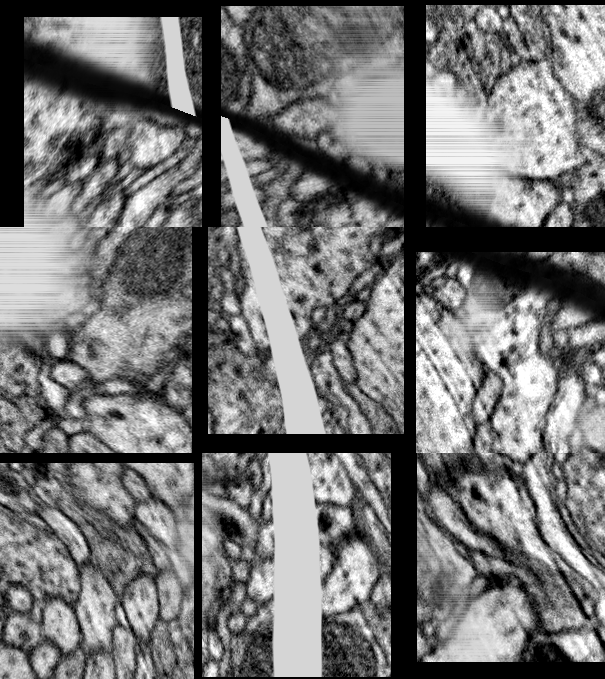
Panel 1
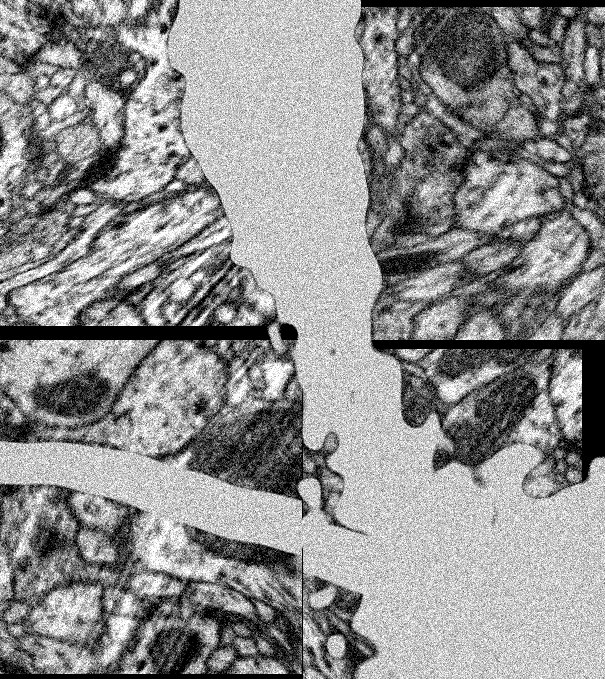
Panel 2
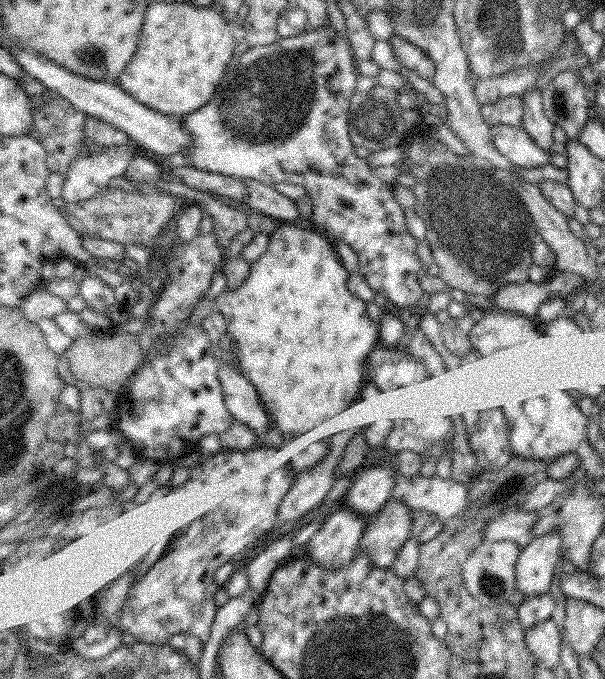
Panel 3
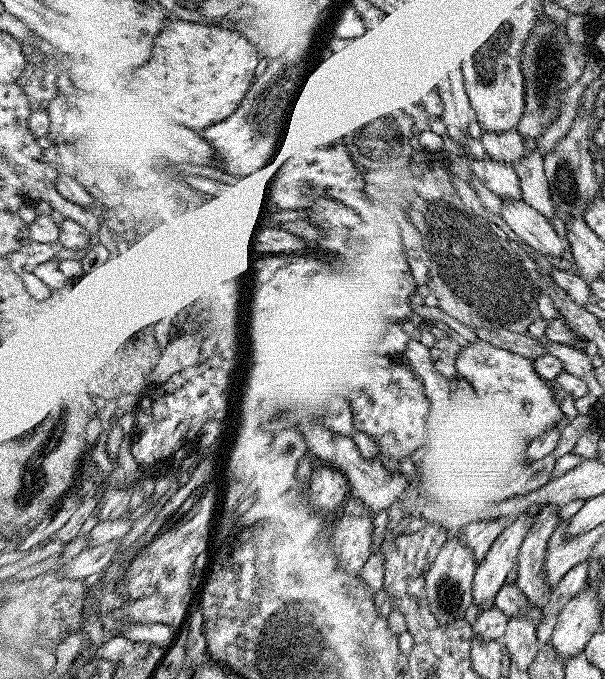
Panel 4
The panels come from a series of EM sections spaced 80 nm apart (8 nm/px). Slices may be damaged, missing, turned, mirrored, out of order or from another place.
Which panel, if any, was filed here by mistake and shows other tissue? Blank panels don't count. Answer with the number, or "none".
none

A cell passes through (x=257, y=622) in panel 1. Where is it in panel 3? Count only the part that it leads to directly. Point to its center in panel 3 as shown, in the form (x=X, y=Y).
(x=337, y=545)

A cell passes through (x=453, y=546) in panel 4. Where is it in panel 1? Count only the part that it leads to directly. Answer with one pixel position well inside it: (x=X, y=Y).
(x=169, y=590)

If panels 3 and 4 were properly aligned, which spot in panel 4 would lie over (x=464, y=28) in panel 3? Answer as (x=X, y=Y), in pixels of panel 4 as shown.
(x=467, y=75)

